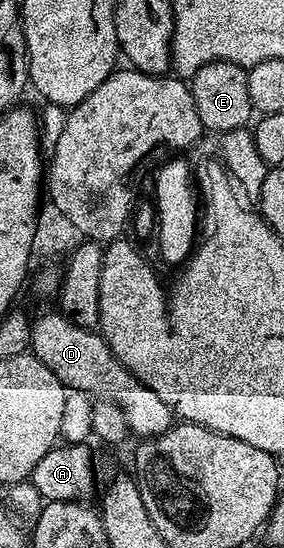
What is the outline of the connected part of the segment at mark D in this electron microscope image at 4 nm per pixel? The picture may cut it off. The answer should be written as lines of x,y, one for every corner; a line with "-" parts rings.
62,312
54,313
43,314
32,321
30,353
41,360
41,364
45,364
45,368
49,368
49,372
53,372
53,376
57,376
57,380
61,380
61,384
68,390
80,390
90,394
92,399
104,398
117,404
117,408
125,412
128,431
134,437
136,434
136,439
146,440
165,433
173,425
173,415
165,400
161,400
153,388
138,382
115,359
102,334
75,325

